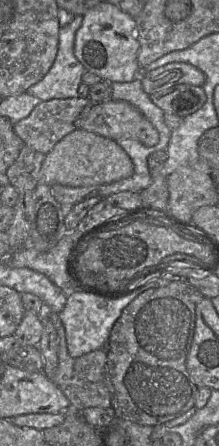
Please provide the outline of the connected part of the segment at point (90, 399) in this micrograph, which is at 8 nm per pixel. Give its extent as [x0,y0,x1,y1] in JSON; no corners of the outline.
[50,311,111,411]

